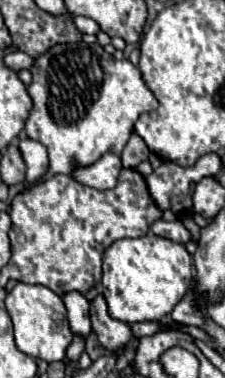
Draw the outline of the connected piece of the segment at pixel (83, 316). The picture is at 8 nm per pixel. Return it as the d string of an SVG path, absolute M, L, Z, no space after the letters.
M69 291L63 295L63 303L67 309L71 331L87 337L91 333L91 321L89 321L89 301L79 291Z

